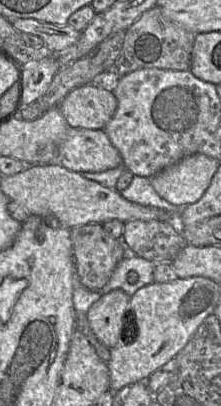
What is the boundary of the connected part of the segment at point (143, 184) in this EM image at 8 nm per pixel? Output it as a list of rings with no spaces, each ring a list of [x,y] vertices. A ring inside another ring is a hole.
[[[134,175],[130,185],[120,192],[120,194],[130,202],[138,203],[142,206],[162,209],[171,213],[172,221],[174,223],[175,220],[178,219],[180,210],[182,209],[162,199],[152,187],[150,178],[146,177]]]

